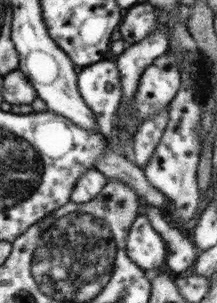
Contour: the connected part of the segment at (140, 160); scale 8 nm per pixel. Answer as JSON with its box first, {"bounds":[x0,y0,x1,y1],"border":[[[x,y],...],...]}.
{"bounds":[133,106,169,169],"border":[[[169,106],[158,114],[145,118],[134,136],[133,163],[141,169],[150,160],[154,149],[158,147],[169,121]]]}

